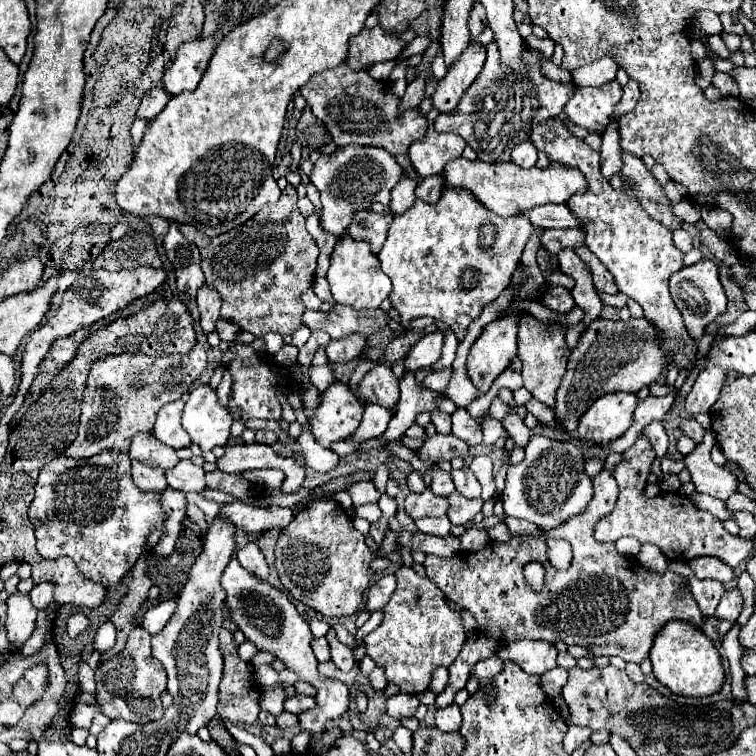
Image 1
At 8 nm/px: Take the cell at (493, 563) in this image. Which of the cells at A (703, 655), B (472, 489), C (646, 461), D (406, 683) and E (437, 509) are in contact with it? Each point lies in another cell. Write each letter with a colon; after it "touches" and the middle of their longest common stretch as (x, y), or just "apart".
A: touches (664, 625)
B: apart
C: touches (608, 513)
D: touches (438, 587)
E: apart

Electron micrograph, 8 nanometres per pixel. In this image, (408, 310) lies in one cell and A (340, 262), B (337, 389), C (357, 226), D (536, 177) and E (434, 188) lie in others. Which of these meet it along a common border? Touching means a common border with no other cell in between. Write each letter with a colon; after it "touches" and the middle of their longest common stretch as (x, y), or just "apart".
A: touches (385, 275)
B: apart
C: touches (386, 235)
D: touches (480, 202)
E: touches (429, 202)

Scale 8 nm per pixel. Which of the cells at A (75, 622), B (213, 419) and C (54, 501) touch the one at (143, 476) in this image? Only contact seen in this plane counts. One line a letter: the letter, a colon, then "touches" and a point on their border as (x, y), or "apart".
A: apart
B: apart
C: touches (136, 485)

